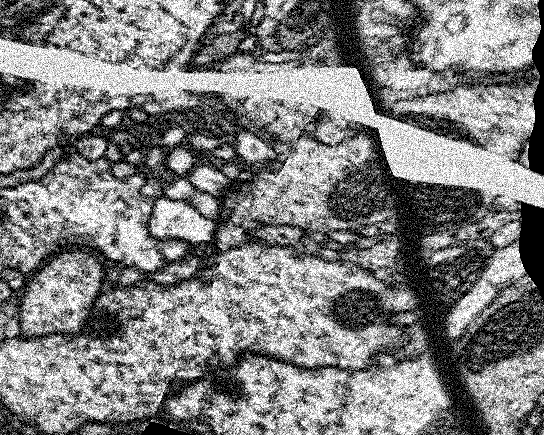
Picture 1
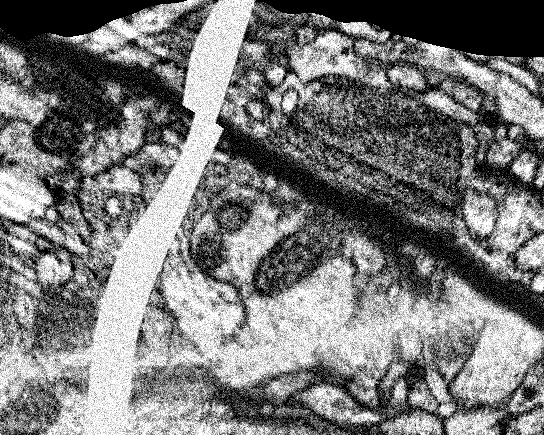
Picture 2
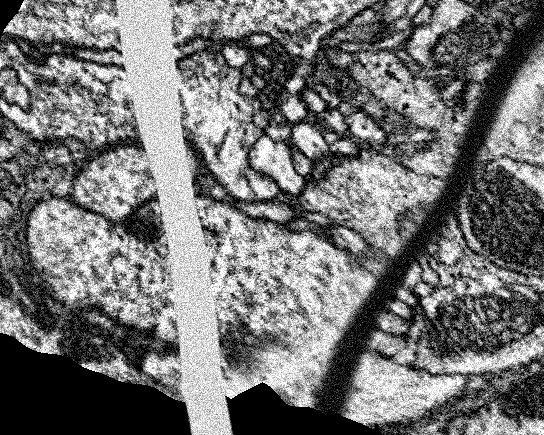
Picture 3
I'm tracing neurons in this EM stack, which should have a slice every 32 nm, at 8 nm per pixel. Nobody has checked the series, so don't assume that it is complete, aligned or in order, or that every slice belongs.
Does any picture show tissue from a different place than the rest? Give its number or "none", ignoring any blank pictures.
2

